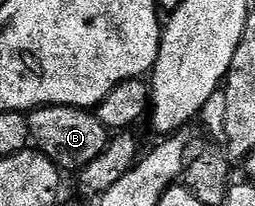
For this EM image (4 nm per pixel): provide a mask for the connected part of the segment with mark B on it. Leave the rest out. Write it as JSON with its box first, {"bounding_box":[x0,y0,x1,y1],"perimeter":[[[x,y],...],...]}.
{"bounding_box":[28,106,110,172],"perimeter":[[[37,106],[28,114],[31,145],[44,153],[61,171],[79,172],[107,148],[110,132],[91,109],[79,106]]]}

